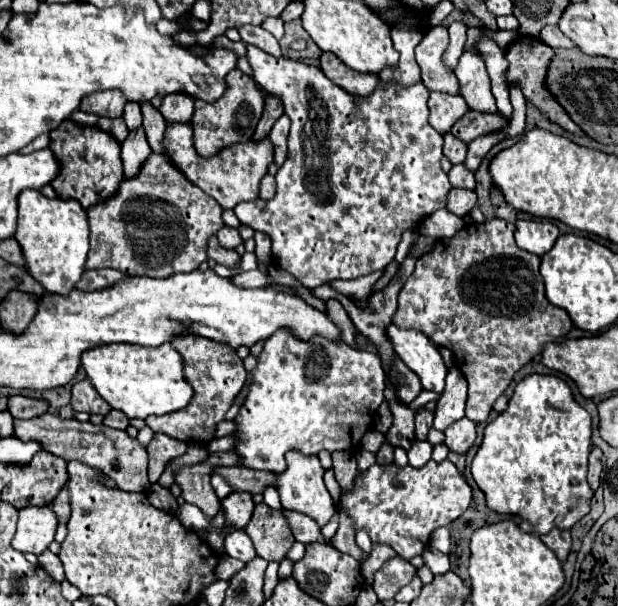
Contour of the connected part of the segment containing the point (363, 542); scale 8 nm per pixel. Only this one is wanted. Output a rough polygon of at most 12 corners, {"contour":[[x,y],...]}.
{"contour":[[359,531],[355,541],[363,551],[363,561],[371,555],[371,539],[367,531]]}

